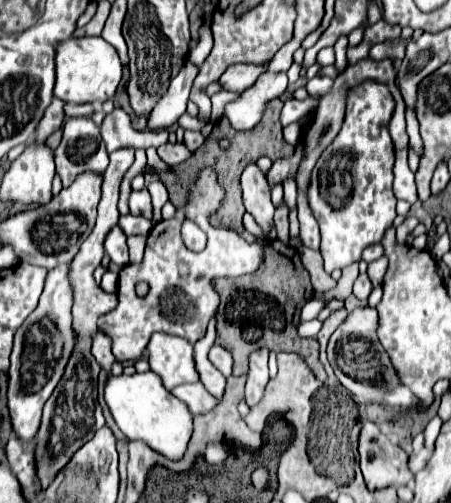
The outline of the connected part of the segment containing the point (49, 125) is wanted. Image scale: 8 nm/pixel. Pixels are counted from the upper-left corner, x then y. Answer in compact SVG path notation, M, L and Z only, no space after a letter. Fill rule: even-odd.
M54 97L54 101L52 101L50 107L46 109L46 113L44 113L44 117L42 117L42 121L40 121L38 129L36 129L36 139L38 139L38 141L46 141L56 129L62 127L64 117L66 117L64 105L66 105L66 103L64 103L62 99L56 99L56 97Z

